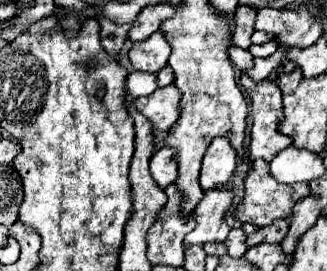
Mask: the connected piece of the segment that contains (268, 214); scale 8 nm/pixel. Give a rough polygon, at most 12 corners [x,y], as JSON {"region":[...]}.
{"region":[[265,159],[253,161],[245,197],[233,213],[267,227],[311,195],[307,183],[283,185]]}

